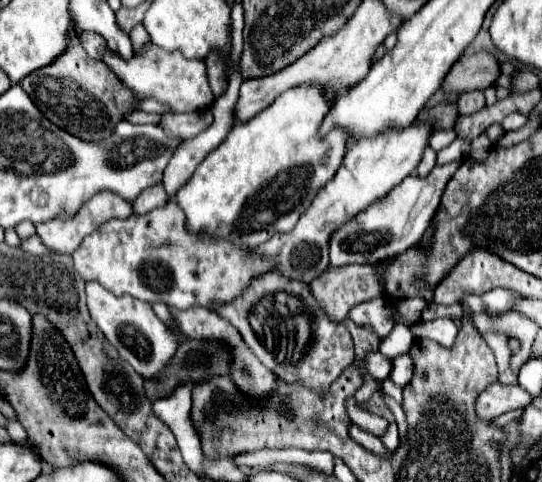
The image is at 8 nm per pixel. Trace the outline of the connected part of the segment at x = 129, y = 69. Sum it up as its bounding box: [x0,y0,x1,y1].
[104,43,214,113]

